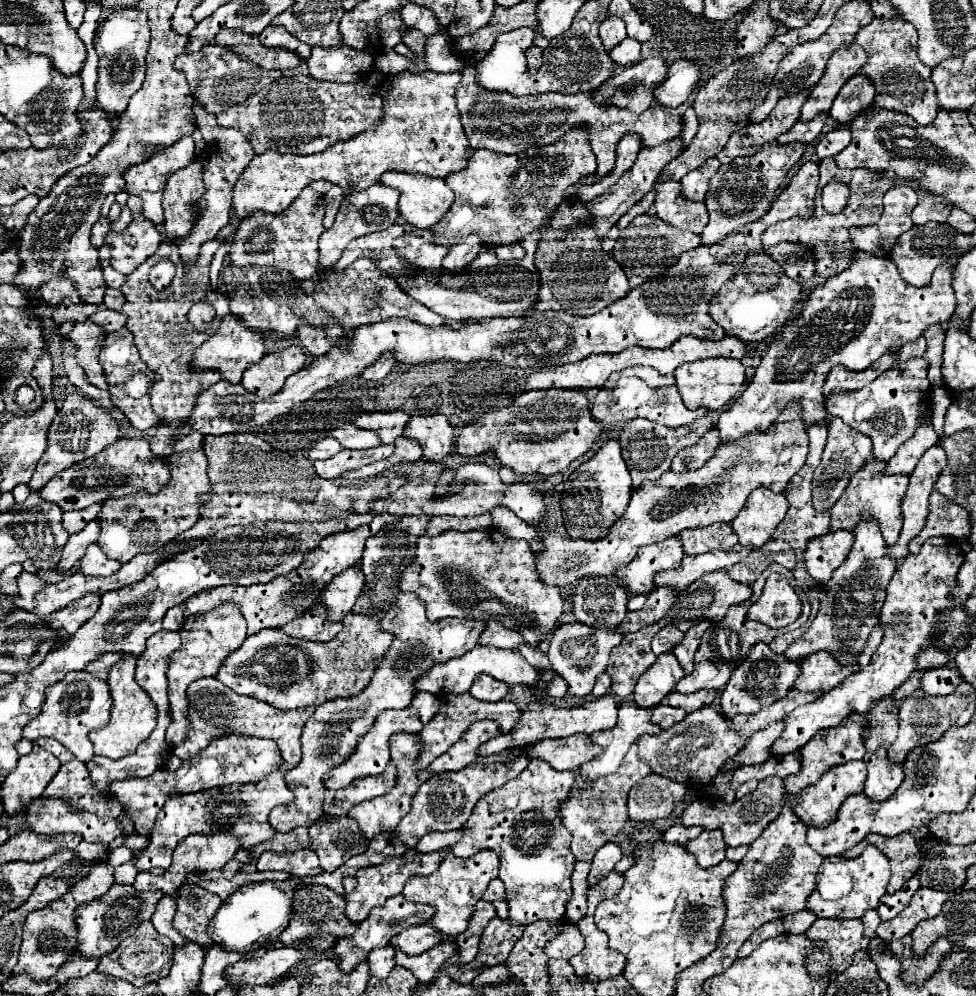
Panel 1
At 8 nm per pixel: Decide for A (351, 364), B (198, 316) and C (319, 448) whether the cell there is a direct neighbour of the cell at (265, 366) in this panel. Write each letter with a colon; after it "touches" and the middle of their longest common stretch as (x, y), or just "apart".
A: touches (272, 394)
B: apart
C: apart

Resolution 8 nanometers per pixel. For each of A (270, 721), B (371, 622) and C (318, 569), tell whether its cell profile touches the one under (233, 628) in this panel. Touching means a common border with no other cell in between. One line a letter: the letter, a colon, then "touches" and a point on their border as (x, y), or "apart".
A: touches (187, 707)
B: touches (228, 654)
C: touches (222, 604)

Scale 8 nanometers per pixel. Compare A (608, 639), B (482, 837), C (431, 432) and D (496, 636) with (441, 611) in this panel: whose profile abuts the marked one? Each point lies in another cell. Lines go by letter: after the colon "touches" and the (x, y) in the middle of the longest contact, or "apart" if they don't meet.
A: touches (551, 631)
B: apart
C: apart
D: touches (508, 628)

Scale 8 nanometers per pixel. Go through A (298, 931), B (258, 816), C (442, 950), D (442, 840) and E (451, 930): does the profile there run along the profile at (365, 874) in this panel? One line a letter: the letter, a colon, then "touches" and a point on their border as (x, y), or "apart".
A: touches (345, 913)
B: apart
C: apart
D: touches (429, 851)
E: touches (422, 875)

